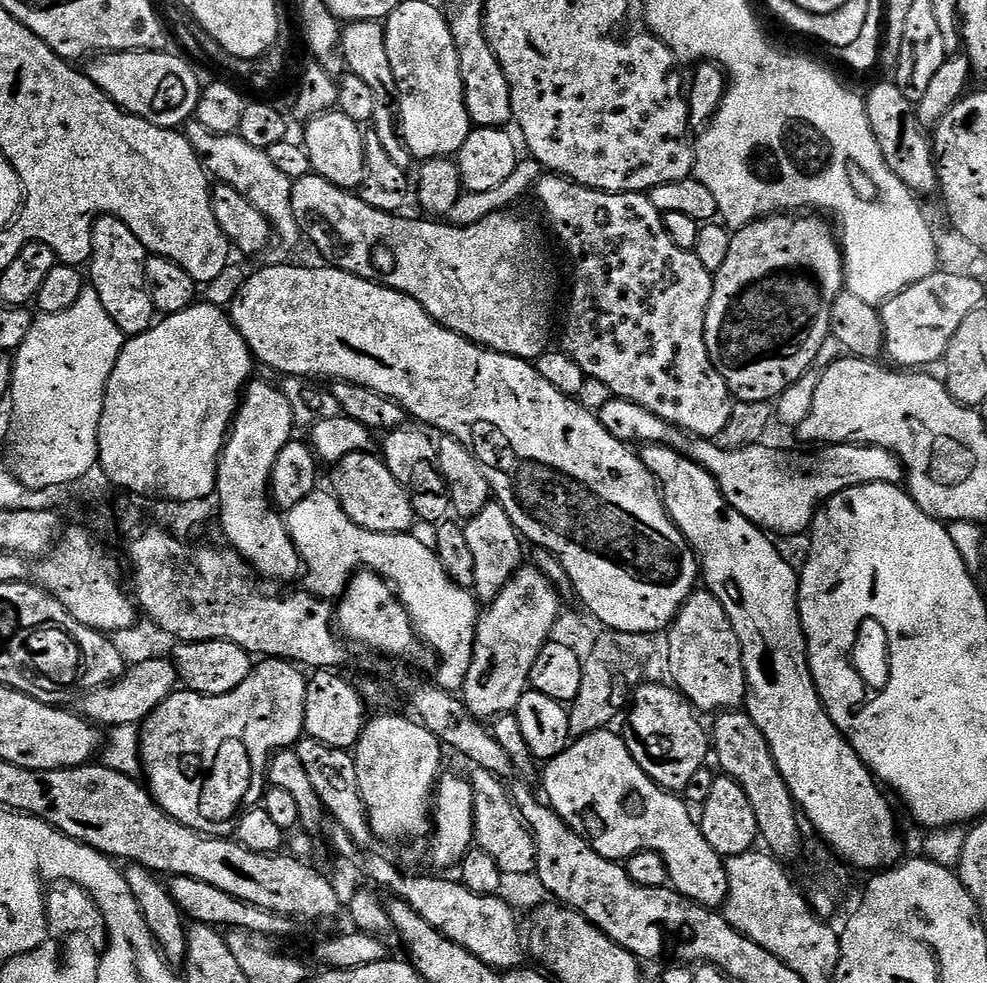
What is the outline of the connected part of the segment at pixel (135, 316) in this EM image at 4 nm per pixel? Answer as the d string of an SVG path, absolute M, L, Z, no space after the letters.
M113 216L95 217L92 226L92 259L90 261L92 280L90 276L90 286L98 294L106 314L110 314L110 318L114 318L118 330L122 330L125 337L128 338L142 334L147 328L151 328L154 317L157 315L157 310L152 304L148 287L144 281L144 263L148 261L149 255L148 249L142 246L142 242L138 242L138 238L134 238L134 230L130 230L130 226L126 226L126 222Z

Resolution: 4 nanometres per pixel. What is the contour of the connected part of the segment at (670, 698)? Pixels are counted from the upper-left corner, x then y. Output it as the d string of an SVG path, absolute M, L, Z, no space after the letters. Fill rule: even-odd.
M644 684L637 690L628 712L628 729L623 729L622 735L634 762L649 778L661 788L680 794L690 777L709 763L710 736L705 725L700 725L697 709L675 687L665 684Z

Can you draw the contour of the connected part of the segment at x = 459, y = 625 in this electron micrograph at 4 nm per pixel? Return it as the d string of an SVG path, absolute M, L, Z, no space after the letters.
M317 490L302 498L302 502L298 502L298 506L294 506L294 510L286 514L286 523L293 546L299 556L299 563L302 565L303 587L307 591L320 597L321 600L332 602L344 595L349 580L361 569L378 573L383 580L387 580L392 585L396 597L410 614L412 627L416 629L417 636L427 647L429 644L440 655L440 669L436 672L434 684L442 691L463 693L466 674L470 674L470 662L474 658L476 623L480 621L482 608L475 595L467 587L456 584L450 574L443 569L442 562L436 556L435 547L427 544L427 548L418 537L412 536L411 531L382 534L358 526L348 517L346 510L342 510L336 497L328 490L324 492Z

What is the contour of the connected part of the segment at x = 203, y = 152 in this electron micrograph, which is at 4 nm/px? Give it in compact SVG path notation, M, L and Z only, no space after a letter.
M194 118L186 125L186 135L209 177L215 178L221 184L229 184L234 190L238 190L238 194L245 196L267 218L277 237L281 236L284 240L301 239L301 230L292 213L293 181L276 169L265 149L250 146L250 142L243 140L239 134L214 134Z

